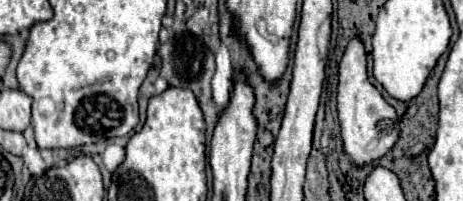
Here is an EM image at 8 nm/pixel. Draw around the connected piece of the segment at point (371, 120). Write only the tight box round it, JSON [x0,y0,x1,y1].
[337,37,397,165]

